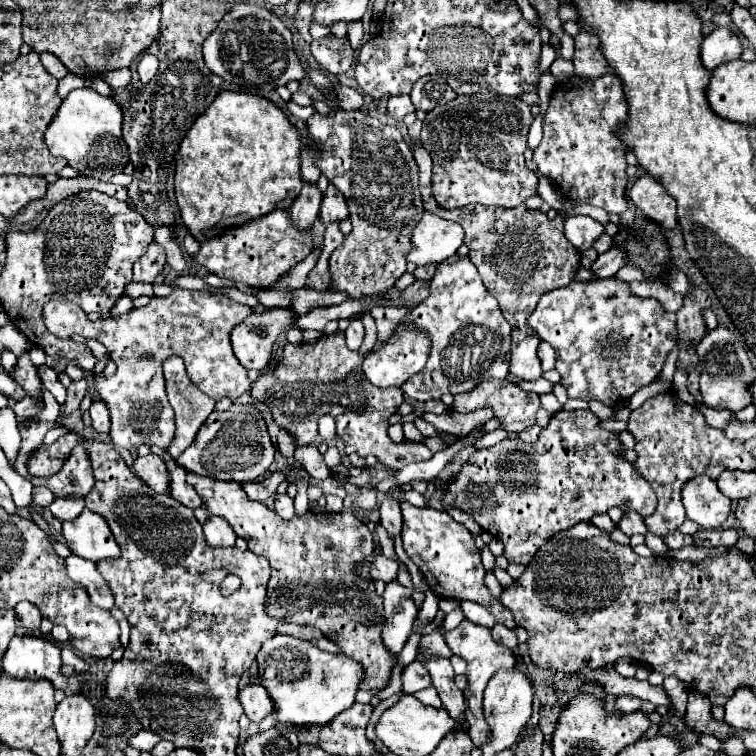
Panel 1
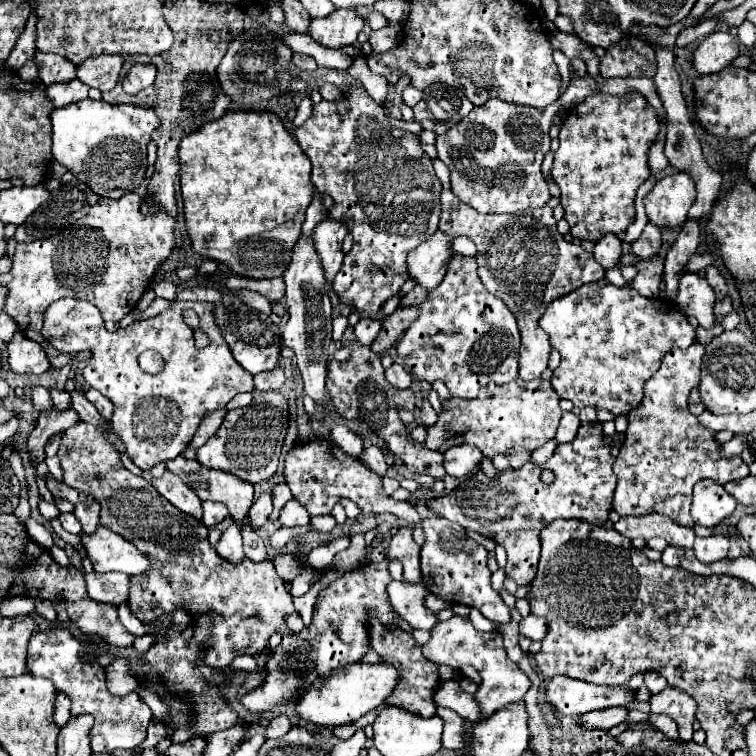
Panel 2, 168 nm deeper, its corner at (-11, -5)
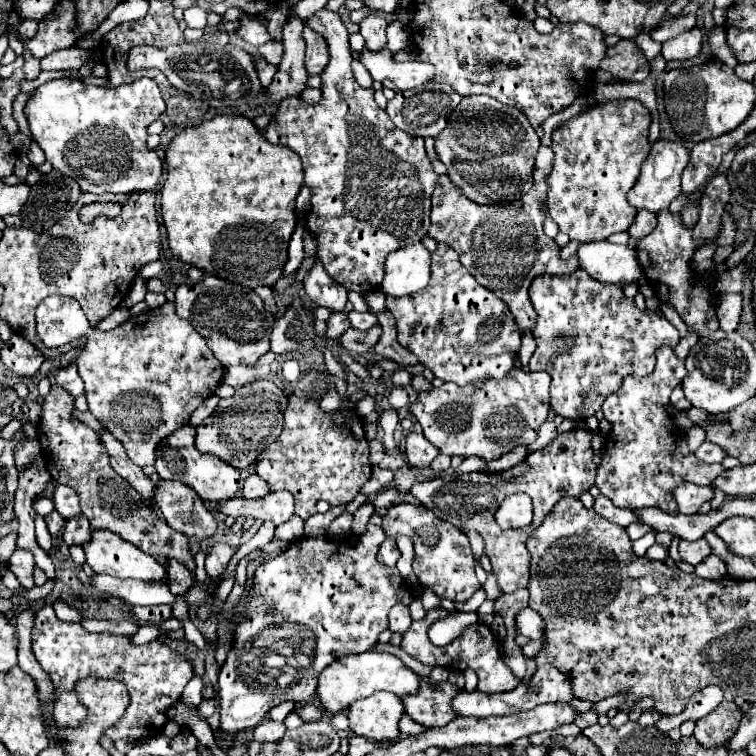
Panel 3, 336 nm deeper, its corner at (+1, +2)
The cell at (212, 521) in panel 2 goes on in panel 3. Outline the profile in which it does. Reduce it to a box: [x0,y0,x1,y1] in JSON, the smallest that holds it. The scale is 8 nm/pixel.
[222,492,294,526]

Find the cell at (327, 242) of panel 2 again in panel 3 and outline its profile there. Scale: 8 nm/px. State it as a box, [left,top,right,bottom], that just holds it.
[304,262,348,312]

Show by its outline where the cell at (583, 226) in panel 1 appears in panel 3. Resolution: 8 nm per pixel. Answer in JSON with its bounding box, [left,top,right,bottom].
[578,240,642,288]

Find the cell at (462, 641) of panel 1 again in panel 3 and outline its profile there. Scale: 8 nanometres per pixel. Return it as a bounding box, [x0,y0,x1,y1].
[400,608,522,694]

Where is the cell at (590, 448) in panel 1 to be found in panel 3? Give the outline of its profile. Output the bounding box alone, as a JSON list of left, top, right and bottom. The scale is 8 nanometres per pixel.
[412,430,596,594]

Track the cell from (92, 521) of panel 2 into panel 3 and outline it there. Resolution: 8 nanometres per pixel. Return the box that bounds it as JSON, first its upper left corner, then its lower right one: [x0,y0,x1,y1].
[62,516,92,546]

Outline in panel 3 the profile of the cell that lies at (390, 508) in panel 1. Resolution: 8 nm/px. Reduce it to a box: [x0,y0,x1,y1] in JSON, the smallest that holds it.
[378,538,400,566]

